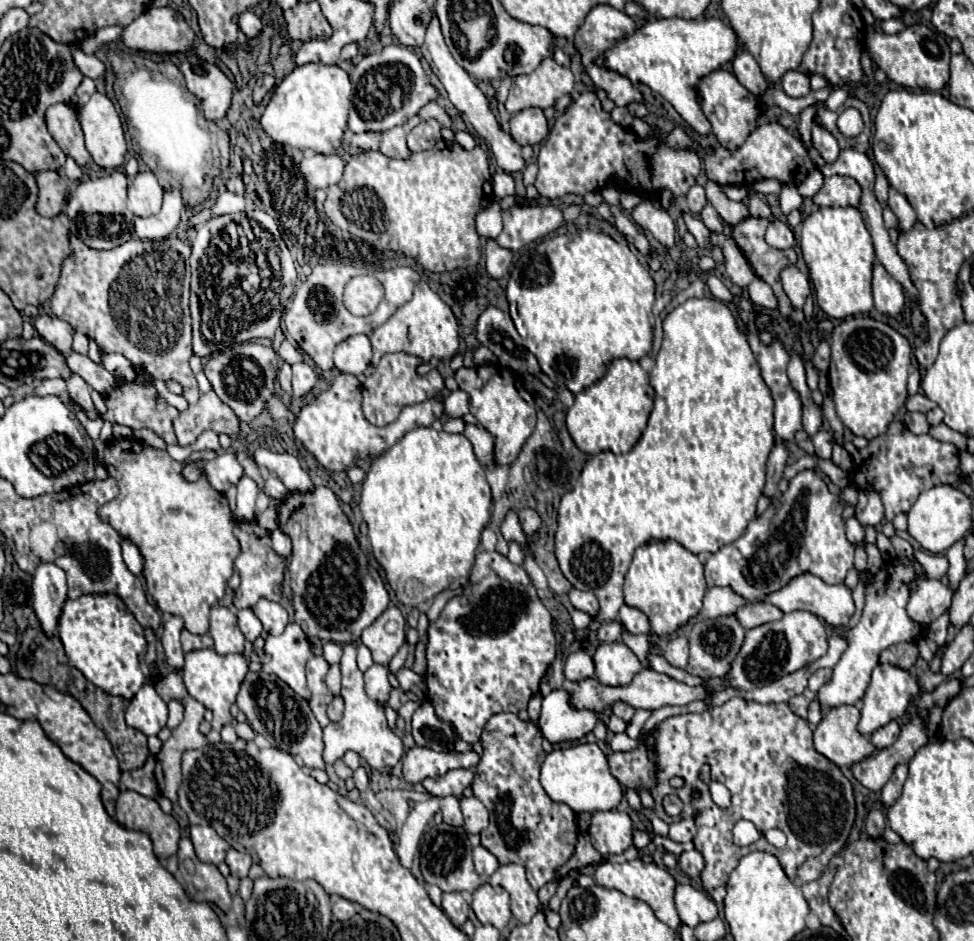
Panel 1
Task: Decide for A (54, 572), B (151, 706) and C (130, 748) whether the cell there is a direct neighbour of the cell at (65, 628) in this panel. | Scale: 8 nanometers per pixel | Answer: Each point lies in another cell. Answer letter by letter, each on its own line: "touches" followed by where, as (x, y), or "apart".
A: touches (60, 615)
B: touches (141, 687)
C: touches (84, 675)

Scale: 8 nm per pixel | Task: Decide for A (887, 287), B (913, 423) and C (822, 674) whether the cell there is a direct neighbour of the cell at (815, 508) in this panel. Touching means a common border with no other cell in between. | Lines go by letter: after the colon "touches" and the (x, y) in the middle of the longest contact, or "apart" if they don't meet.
A: apart
B: apart
C: apart

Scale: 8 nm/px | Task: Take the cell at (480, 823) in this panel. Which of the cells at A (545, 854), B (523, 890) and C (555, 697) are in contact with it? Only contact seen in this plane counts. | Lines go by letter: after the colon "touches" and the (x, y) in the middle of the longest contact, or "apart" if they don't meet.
A: touches (487, 811)
B: apart
C: apart

